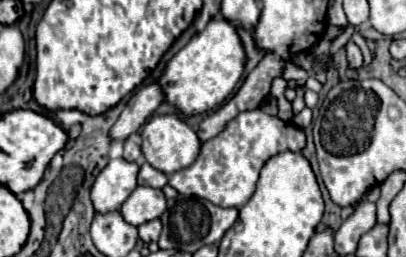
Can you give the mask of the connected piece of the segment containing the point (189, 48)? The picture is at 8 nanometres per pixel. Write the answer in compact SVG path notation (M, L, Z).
M212 19L202 33L196 33L190 43L170 59L160 77L160 85L166 93L166 101L174 103L186 115L198 115L224 103L240 81L244 65L246 53L236 27L226 19Z

